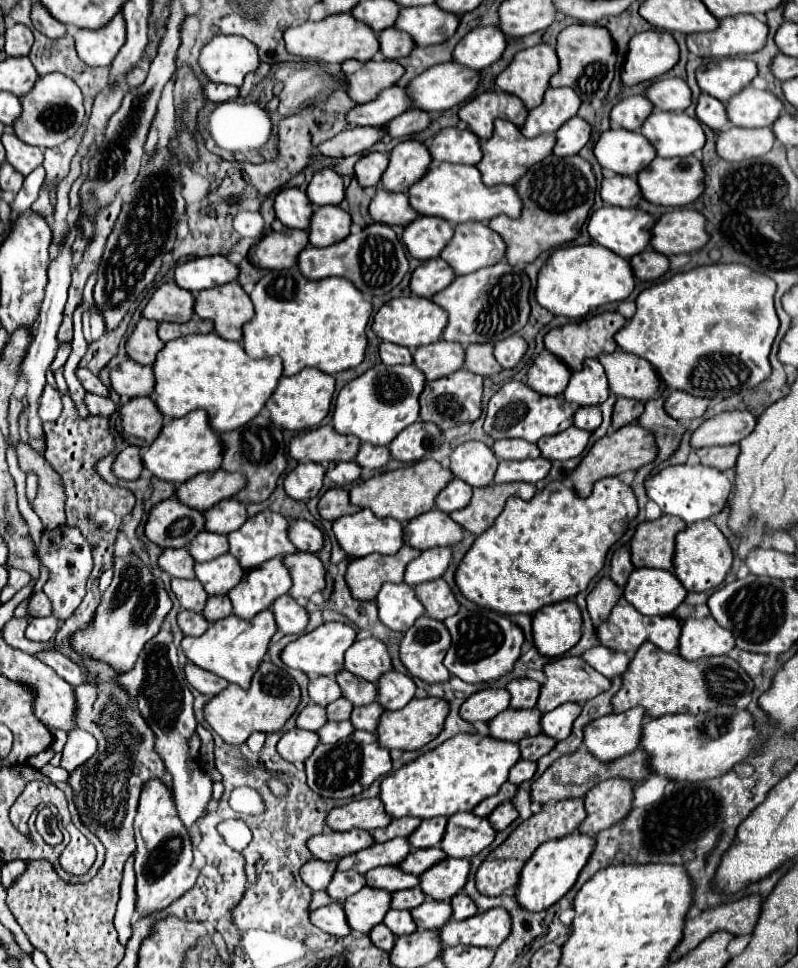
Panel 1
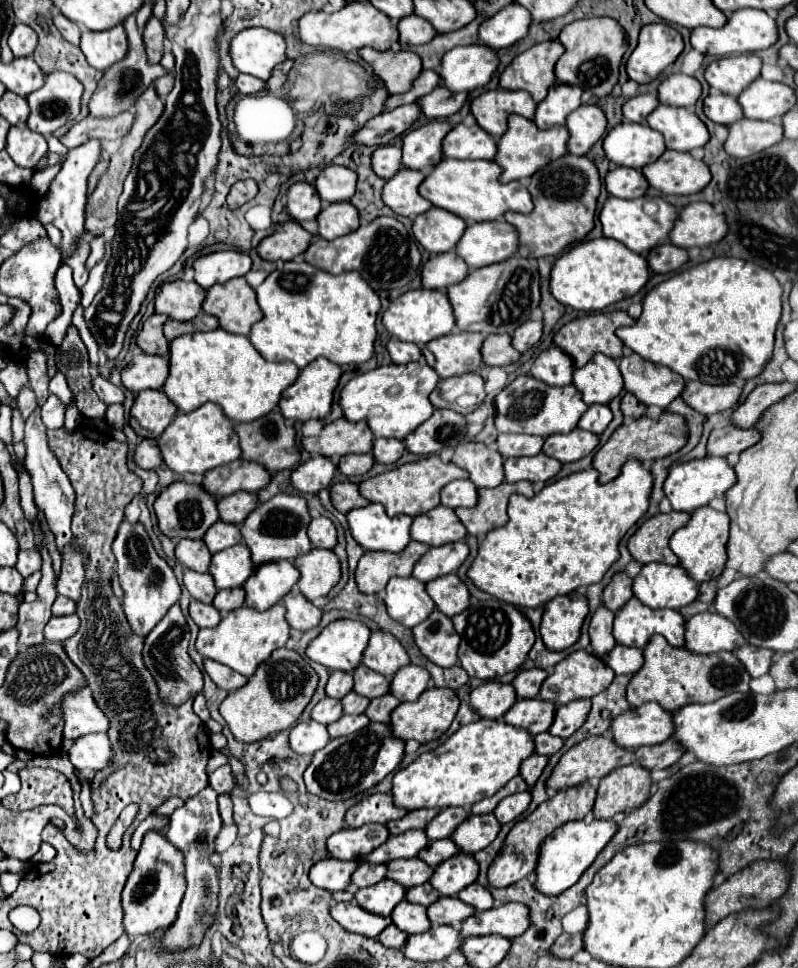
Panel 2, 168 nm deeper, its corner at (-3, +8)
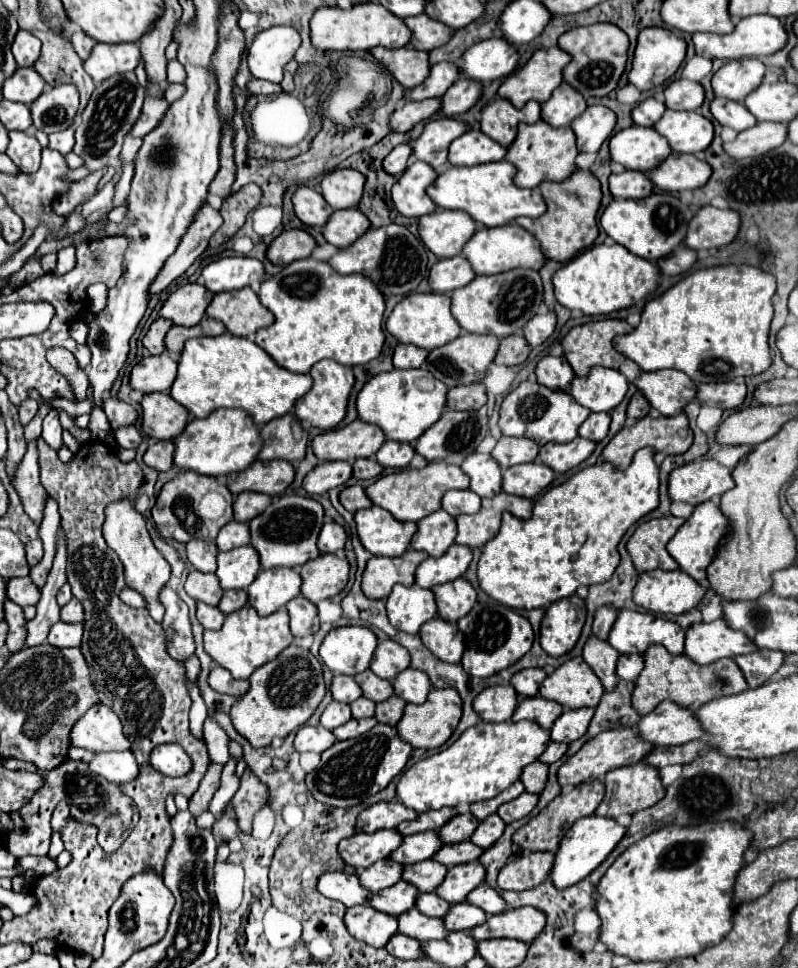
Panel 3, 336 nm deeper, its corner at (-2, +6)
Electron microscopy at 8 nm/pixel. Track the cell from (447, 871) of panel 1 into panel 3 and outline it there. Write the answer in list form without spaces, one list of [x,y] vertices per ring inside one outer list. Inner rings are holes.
[[[479,862],[451,866],[445,880],[437,886],[435,894],[449,904],[463,902],[465,896],[485,880],[485,868]]]

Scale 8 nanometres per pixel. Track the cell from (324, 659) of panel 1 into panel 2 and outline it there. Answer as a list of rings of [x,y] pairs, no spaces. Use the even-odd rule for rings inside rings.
[[[336,620],[320,632],[306,650],[306,656],[324,664],[330,670],[352,672],[362,664],[364,648],[368,646],[370,630],[358,620]]]

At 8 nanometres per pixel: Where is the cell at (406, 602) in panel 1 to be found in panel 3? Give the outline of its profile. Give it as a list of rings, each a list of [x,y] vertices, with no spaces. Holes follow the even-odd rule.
[[[395,584],[387,598],[387,614],[397,630],[417,634],[419,628],[437,614],[433,592],[419,588],[417,584]]]

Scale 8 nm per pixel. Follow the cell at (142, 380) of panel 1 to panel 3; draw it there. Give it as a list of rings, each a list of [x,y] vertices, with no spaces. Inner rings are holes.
[[[167,354],[161,356],[147,356],[143,358],[129,376],[129,384],[133,390],[141,392],[161,392],[169,390],[177,376],[177,362],[171,360]]]

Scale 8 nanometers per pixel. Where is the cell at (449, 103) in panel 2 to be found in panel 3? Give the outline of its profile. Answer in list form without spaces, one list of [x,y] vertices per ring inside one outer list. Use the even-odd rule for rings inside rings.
[[[459,78],[443,96],[441,96],[441,112],[445,116],[457,116],[467,112],[481,96],[481,84],[475,80]]]

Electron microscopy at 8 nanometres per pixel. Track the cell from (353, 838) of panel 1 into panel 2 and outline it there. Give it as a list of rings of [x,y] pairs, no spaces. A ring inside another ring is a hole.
[[[366,824],[360,828],[344,828],[328,838],[328,852],[338,860],[362,860],[374,848],[382,846],[390,838],[386,826]]]

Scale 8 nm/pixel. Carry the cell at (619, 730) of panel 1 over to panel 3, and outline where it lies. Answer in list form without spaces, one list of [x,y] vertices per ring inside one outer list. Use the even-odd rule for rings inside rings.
[[[671,700],[661,702],[651,714],[639,718],[635,726],[637,734],[655,746],[673,746],[703,738],[703,730],[695,722],[695,712]]]

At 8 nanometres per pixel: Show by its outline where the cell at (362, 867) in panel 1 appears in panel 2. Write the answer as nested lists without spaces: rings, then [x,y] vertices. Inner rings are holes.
[[[424,830],[390,836],[388,842],[384,842],[380,848],[376,848],[376,852],[370,852],[368,858],[364,858],[364,862],[378,864],[378,862],[390,862],[396,858],[414,858],[426,844],[428,844],[428,836]]]

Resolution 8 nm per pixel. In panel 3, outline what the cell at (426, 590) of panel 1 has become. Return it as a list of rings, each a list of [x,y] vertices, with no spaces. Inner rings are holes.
[[[457,578],[441,586],[433,586],[431,590],[435,594],[439,616],[451,624],[463,618],[477,600],[477,592],[465,578]]]

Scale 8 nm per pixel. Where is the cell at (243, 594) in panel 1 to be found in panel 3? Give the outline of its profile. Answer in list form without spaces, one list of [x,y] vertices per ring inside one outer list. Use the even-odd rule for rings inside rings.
[[[269,568],[261,570],[255,582],[249,586],[249,604],[261,614],[269,616],[301,590],[301,576],[295,568]]]

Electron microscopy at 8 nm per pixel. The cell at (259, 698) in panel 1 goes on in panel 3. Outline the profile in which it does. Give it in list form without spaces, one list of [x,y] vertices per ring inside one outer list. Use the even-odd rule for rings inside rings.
[[[289,646],[275,662],[267,662],[267,666],[255,670],[249,682],[249,692],[231,706],[229,714],[235,730],[255,748],[269,746],[275,736],[285,738],[289,732],[301,728],[325,696],[321,662],[309,650],[297,646]]]

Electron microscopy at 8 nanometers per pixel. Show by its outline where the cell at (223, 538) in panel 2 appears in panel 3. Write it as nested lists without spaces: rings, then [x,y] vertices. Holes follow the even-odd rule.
[[[227,522],[227,526],[223,526],[215,538],[215,544],[219,550],[227,552],[239,546],[247,546],[249,544],[249,524],[245,522]]]

